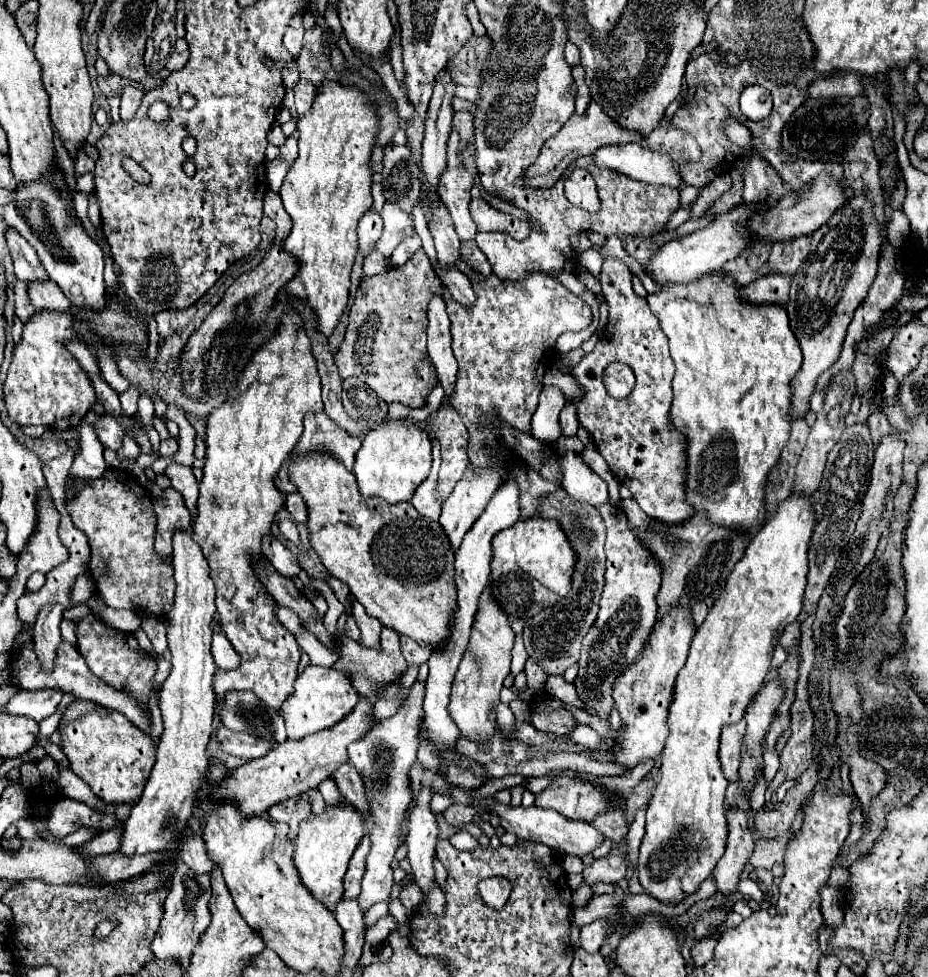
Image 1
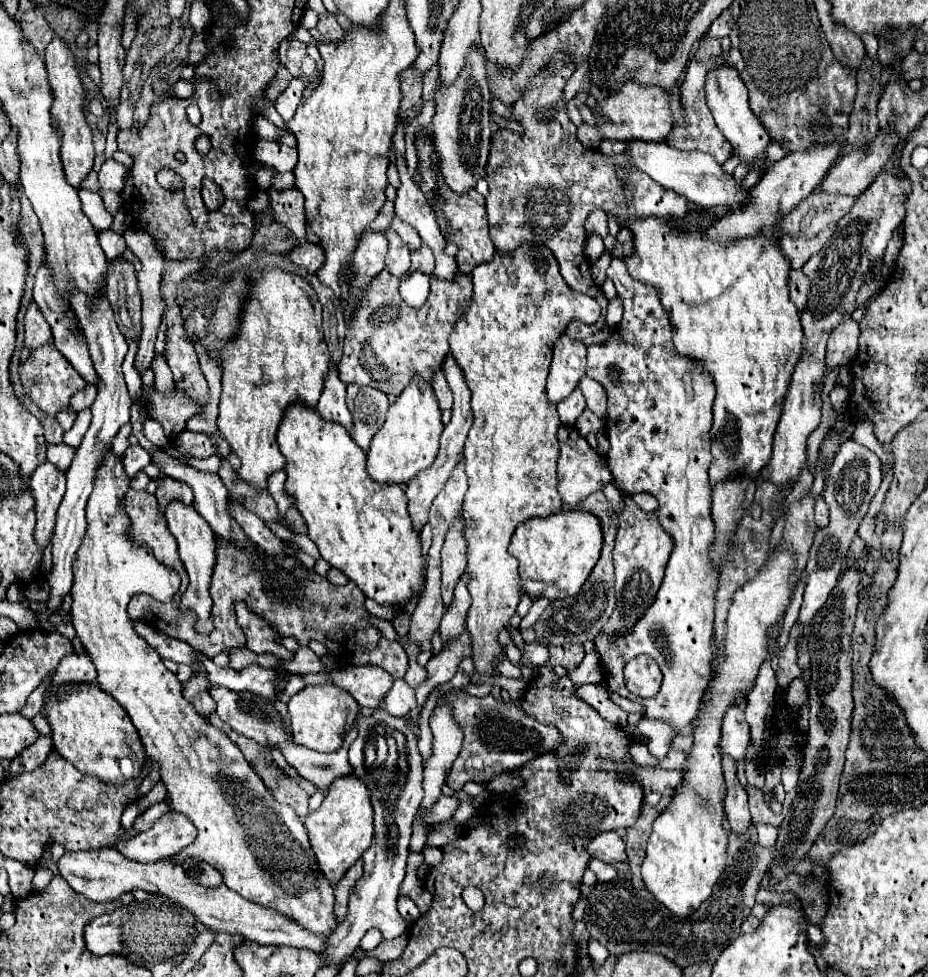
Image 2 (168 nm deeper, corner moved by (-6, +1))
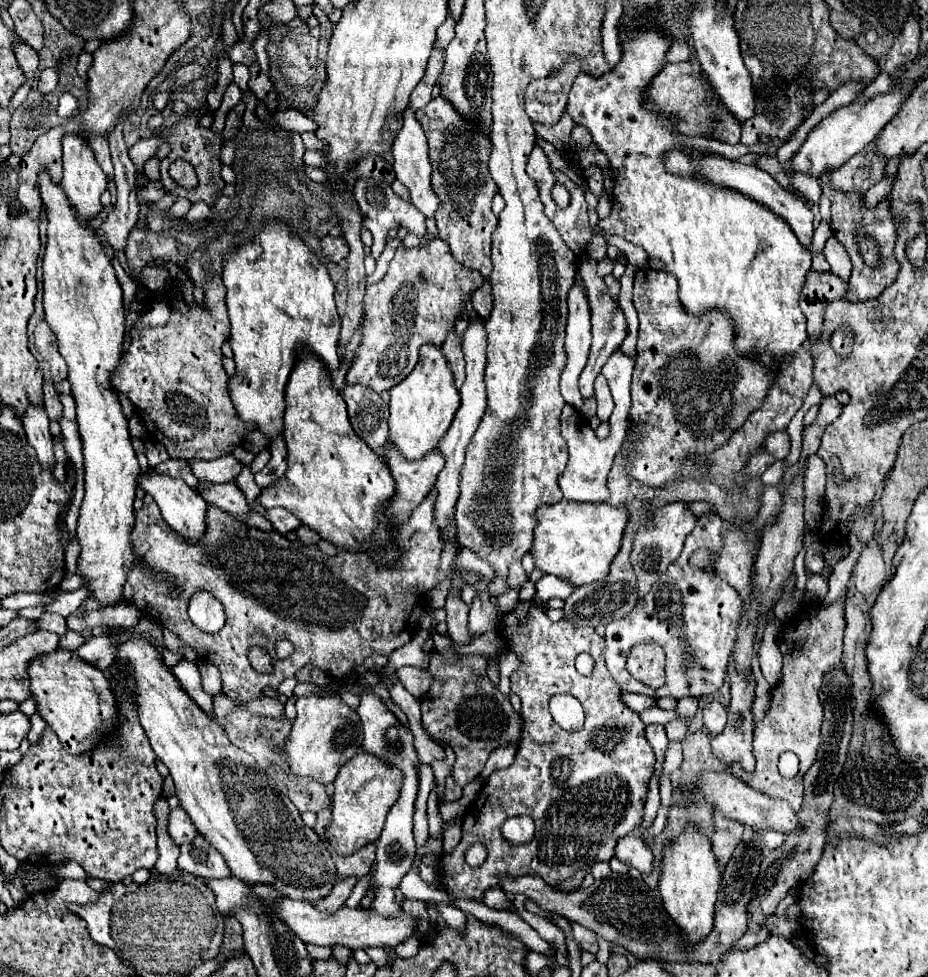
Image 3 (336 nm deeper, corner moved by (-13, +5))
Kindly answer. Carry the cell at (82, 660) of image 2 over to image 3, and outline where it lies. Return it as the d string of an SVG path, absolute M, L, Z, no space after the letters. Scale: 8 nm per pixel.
M94 636L86 644L82 644L76 650L76 654L84 662L100 668L102 672L108 672L108 666L112 664L112 658L114 658L114 648L112 646L114 646L114 642L108 640L108 636Z

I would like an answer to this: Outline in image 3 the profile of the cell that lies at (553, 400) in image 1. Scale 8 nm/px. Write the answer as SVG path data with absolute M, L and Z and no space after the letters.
M572 286L568 294L568 320L566 320L566 366L560 376L560 390L564 400L580 412L584 398L578 392L578 376L582 374L590 352L590 306L580 286Z

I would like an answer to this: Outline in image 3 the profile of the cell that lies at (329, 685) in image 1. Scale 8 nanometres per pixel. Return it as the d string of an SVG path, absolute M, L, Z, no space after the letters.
M306 696L296 700L298 716L286 738L286 752L290 758L290 768L296 776L308 776L322 784L332 784L338 770L360 752L362 744L362 724L350 706L342 702L340 696Z

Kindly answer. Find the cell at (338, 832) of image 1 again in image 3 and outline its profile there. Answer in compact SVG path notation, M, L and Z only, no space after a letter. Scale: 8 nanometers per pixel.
M366 752L356 754L348 764L344 764L344 768L340 768L340 776L336 776L334 780L332 818L324 832L326 842L330 844L330 848L336 850L336 854L350 856L380 836L386 814L396 802L402 784L400 778L402 778L400 770L388 768L382 760Z

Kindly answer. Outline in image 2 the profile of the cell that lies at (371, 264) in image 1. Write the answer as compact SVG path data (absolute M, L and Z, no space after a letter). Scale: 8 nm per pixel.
M391 228L383 230L383 234L389 240L389 252L387 252L387 258L385 258L385 268L389 272L393 272L395 276L403 276L409 270L409 264L411 264L409 248L401 242L397 232L393 232Z

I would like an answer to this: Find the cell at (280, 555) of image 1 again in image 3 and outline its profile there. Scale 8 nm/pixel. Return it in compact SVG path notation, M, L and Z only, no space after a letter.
M200 482L198 484L198 494L208 502L224 512L232 514L238 520L244 520L252 510L242 494L242 490L236 486L236 482L224 482L224 484L210 484L210 482Z

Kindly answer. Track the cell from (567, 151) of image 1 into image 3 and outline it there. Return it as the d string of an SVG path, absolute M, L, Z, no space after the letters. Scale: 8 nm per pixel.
M678 62L678 64L664 66L662 72L658 72L646 86L642 106L656 116L664 116L664 118L672 120L680 134L704 136L704 132L710 132L710 118L716 118L716 120L720 120L716 124L716 128L712 130L712 134L716 138L720 138L728 144L736 144L740 140L740 124L732 118L732 114L728 110L724 110L720 106L720 102L716 102L712 88L706 82L704 72L698 62L694 62L694 64Z

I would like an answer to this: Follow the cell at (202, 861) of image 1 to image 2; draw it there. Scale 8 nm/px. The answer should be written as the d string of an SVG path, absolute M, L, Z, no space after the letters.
M167 812L149 830L137 834L133 840L125 840L117 850L135 862L157 862L179 854L195 836L197 830L189 824L189 818L177 812Z

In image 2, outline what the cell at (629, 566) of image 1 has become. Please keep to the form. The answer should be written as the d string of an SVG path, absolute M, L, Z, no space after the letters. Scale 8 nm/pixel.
M607 484L603 488L607 500L613 504L613 510L619 516L619 532L615 538L613 548L613 562L615 562L615 592L617 592L617 606L605 624L605 632L613 632L619 636L621 632L627 632L653 604L657 588L661 586L663 572L667 566L667 560L673 550L673 538L665 532L659 518L651 512L643 512L629 494L623 494L617 490L615 484Z

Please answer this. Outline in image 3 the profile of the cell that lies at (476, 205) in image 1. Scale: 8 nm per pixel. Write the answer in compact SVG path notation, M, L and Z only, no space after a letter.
M442 96L430 100L428 106L416 110L416 118L422 124L422 130L430 148L432 164L432 188L440 198L440 208L436 212L438 236L450 244L452 256L464 266L480 270L486 278L480 290L472 296L472 308L478 316L488 318L492 308L488 276L492 272L490 264L490 244L492 232L498 226L498 218L492 214L492 198L498 192L494 180L488 174L488 156L490 140L484 136L474 122L462 118L448 100Z

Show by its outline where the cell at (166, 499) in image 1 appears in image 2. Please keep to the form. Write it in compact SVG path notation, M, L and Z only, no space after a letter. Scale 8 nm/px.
M161 476L157 478L157 492L155 492L157 500L159 500L159 508L165 510L165 504L169 504L169 500L177 498L183 504L191 504L193 502L193 492L185 482L173 480L171 476Z

